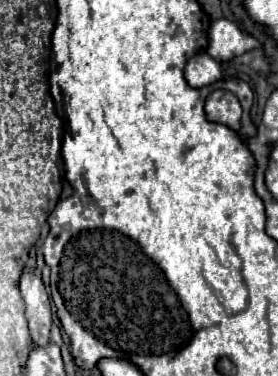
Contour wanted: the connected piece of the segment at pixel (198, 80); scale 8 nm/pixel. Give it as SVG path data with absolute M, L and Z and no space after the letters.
M198 53L196 57L192 57L186 63L184 69L184 77L192 87L204 87L204 85L212 85L222 77L220 71L220 63L210 57L208 53Z

